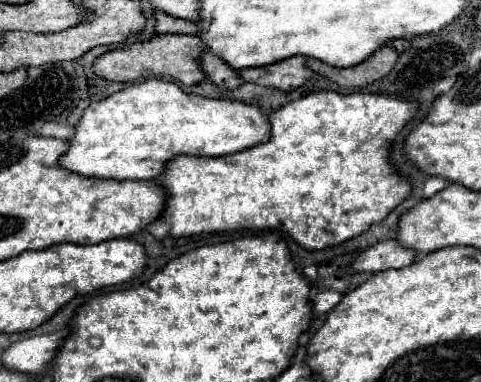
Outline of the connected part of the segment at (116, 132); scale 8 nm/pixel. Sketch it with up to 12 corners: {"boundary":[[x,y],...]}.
{"boundary":[[159,78],[91,104],[61,166],[153,180],[269,140],[259,106]]}

